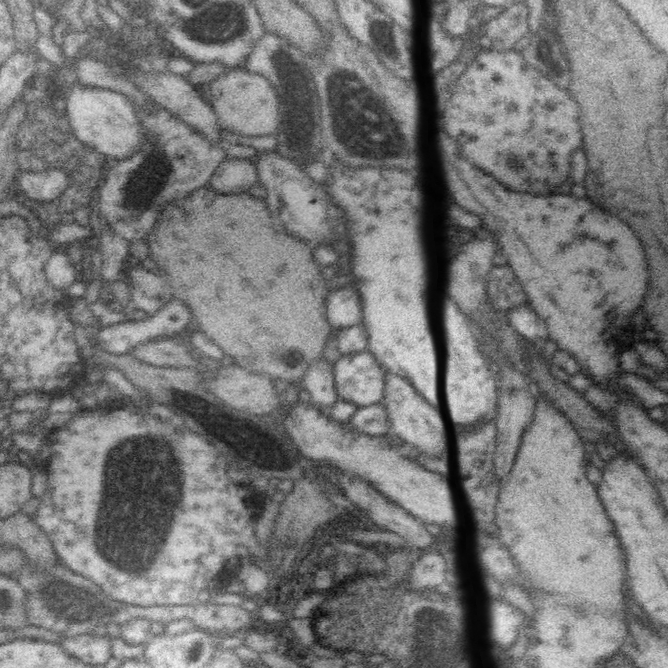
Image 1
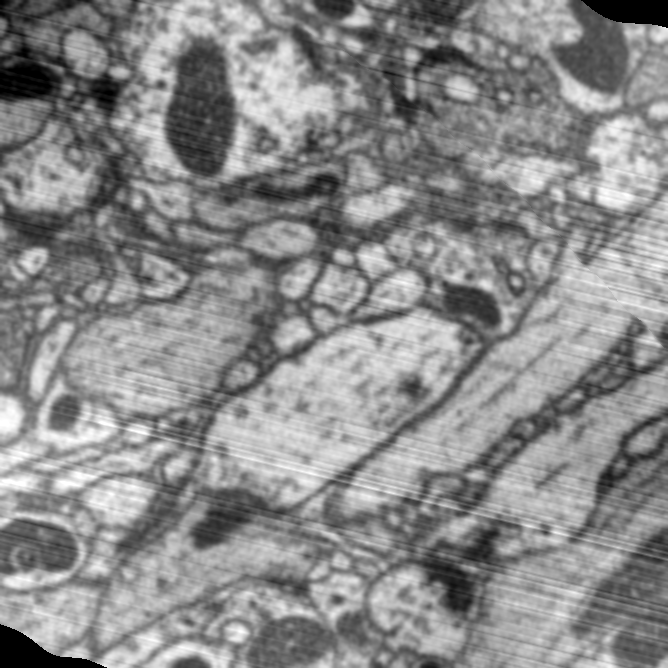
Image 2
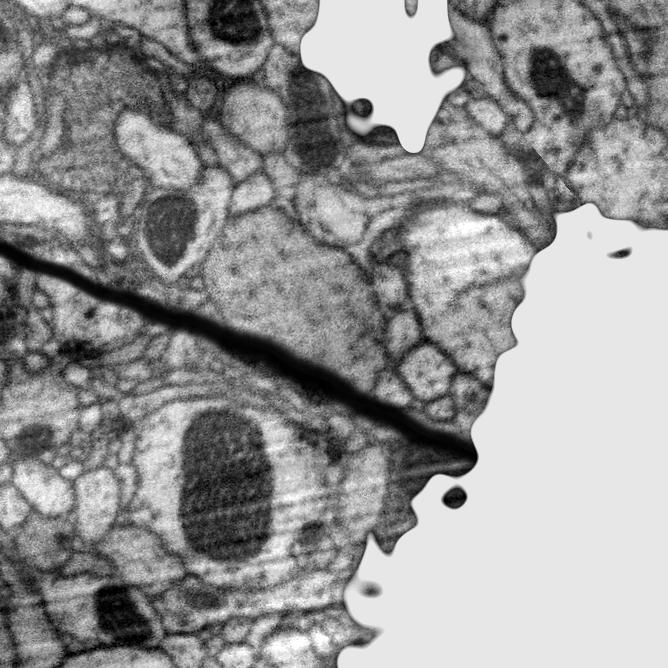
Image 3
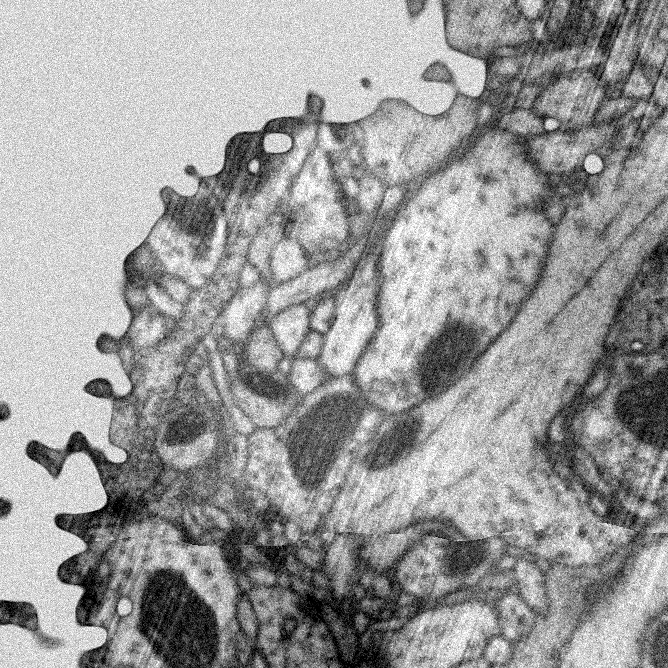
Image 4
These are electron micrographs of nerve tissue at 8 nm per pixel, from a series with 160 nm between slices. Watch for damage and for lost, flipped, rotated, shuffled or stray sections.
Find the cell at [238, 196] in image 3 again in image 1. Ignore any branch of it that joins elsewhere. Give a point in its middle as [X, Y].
[234, 177]

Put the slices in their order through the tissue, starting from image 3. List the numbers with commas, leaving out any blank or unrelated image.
3, 1, 2, 4

